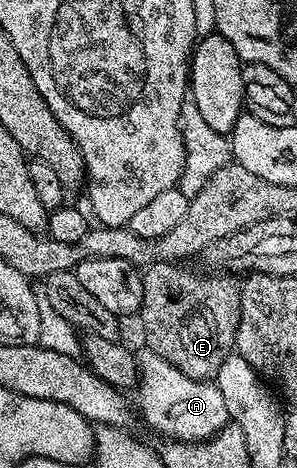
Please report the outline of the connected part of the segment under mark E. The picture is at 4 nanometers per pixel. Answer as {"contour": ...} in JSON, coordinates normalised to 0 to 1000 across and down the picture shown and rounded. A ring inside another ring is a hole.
{"contour":[[[522,560],[478,579],[481,639],[461,673],[461,686],[481,694],[481,714],[495,720],[492,746],[529,752],[609,795],[640,808],[721,810],[724,799],[758,778],[758,769],[791,748],[791,720],[811,675],[811,609],[801,592],[764,581],[697,581],[667,585],[640,577],[640,566],[582,560]]]}

